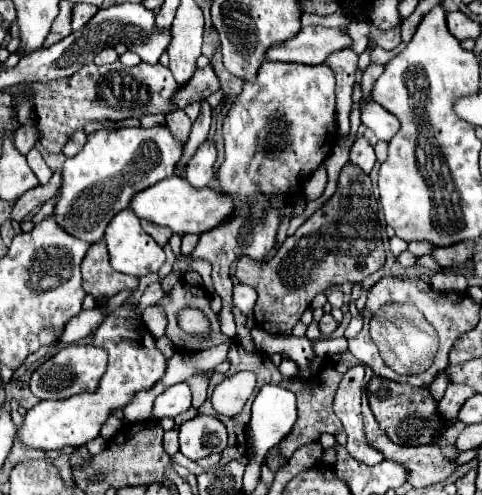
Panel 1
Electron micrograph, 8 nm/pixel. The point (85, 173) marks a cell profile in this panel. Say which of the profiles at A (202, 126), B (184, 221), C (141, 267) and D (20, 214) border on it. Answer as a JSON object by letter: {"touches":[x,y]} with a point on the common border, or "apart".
{"A":{"touches":[177,160]},"B":{"touches":[146,187]},"C":{"touches":[111,219]},"D":{"touches":[61,183]}}

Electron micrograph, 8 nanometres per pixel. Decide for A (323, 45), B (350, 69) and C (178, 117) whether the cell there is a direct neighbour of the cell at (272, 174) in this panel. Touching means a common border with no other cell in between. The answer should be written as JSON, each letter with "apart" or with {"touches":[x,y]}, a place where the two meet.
{"A":{"touches":[293,62]},"B":{"touches":[335,95]},"C":"apart"}

